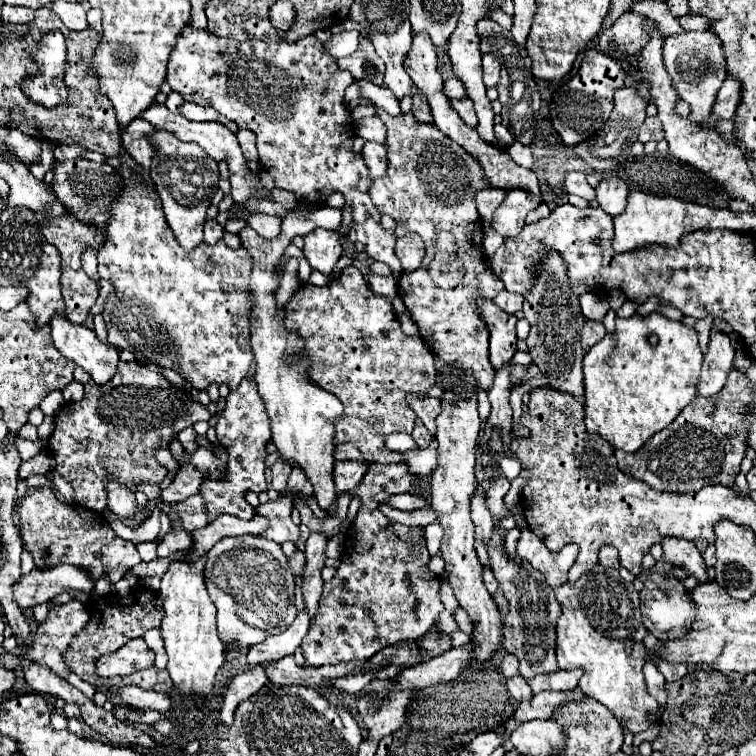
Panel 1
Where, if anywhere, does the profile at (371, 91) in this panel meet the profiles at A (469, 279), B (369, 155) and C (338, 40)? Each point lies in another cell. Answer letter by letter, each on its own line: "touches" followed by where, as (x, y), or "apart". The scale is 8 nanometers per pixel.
A: touches (388, 113)
B: apart
C: apart

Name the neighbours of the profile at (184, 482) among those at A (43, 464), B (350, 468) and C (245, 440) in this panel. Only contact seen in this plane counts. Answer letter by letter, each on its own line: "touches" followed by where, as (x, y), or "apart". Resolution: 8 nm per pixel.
A: apart
B: apart
C: touches (200, 485)

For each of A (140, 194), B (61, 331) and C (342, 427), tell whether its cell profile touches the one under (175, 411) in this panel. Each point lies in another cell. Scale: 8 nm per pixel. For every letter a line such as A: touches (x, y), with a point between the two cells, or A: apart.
A: touches (141, 364)
B: touches (111, 378)
C: apart

